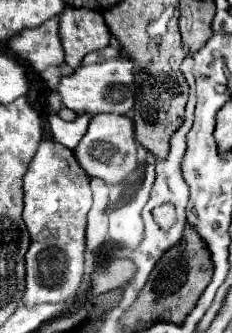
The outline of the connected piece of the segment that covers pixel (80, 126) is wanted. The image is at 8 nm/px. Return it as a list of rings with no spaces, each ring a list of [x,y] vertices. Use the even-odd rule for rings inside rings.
[[[49,115],[49,125],[51,125],[51,133],[53,133],[53,139],[69,149],[75,149],[77,143],[81,141],[81,137],[85,135],[87,131],[87,125],[89,125],[89,115],[79,115],[75,121],[71,123],[65,123],[61,117],[57,115]]]

